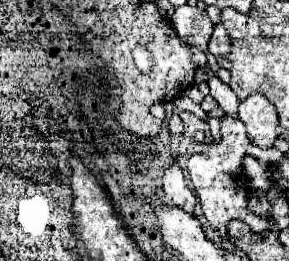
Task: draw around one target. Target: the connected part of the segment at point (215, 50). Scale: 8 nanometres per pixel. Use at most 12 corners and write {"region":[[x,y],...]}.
{"region":[[214,25],[208,49],[214,57],[226,57],[230,37],[224,25]]}

